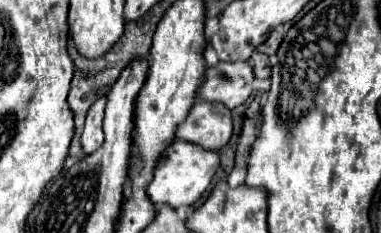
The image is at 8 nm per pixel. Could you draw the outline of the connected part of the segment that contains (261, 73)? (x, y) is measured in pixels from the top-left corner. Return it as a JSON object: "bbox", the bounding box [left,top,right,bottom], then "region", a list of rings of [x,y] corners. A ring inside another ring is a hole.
{"bbox":[252,52,270,78],"region":[[[254,52],[252,60],[254,60],[254,74],[256,74],[256,78],[270,78],[270,60],[268,60],[268,54]]]}

